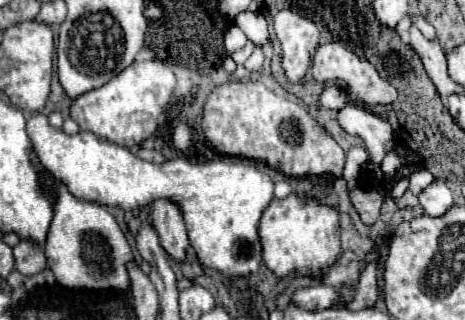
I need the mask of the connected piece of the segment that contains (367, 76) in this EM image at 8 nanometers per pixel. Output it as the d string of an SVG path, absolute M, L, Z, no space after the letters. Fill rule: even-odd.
M326 42L316 48L313 55L313 67L311 68L314 79L318 82L327 83L333 80L344 80L350 94L362 100L364 104L392 104L396 100L396 88L380 78L378 70L368 62L364 56L358 56L358 52L344 42Z

